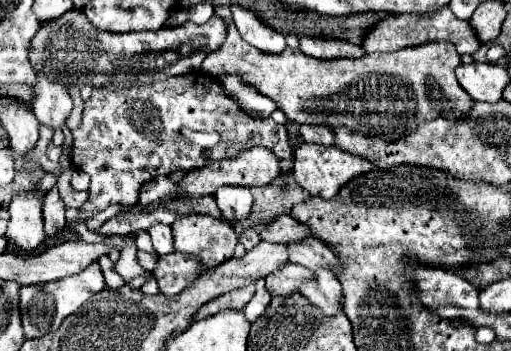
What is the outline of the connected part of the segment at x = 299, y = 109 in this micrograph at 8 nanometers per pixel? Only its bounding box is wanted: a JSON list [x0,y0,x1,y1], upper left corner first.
[202,24,472,140]

